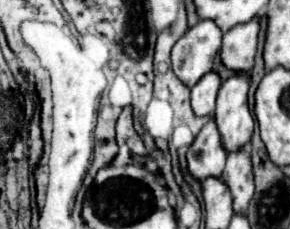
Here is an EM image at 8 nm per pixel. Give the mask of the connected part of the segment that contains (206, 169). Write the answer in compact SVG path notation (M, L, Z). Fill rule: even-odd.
M210 119L202 131L198 133L196 141L188 149L188 169L196 179L206 179L206 177L220 177L226 165L228 151L222 145L220 131L216 127L216 121Z

